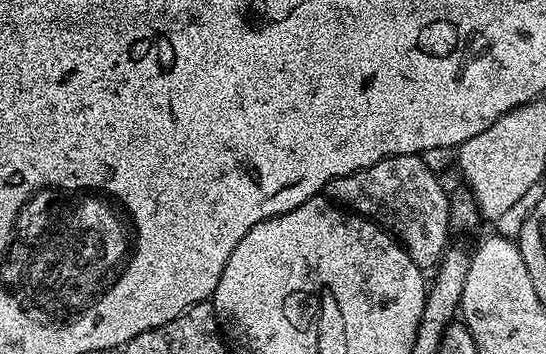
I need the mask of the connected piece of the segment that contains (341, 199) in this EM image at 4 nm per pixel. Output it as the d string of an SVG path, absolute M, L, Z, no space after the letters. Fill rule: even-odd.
M397 155L396 157L386 157L373 167L365 167L361 171L353 171L349 175L341 175L327 184L325 193L336 205L353 213L358 213L360 217L367 217L376 225L386 229L396 241L402 245L403 250L417 263L417 267L424 271L434 270L443 258L443 252L447 250L449 238L453 233L449 211L451 210L451 197L443 190L440 174L434 173L423 162L419 155Z

